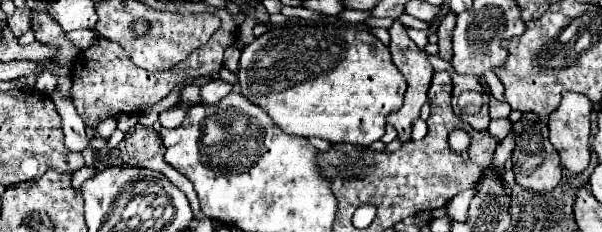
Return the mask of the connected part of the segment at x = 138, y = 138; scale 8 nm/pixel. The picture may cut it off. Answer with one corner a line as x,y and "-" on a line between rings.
137,123
133,133
131,131
125,133
123,141
119,143
119,149
121,149
121,159
127,165
155,169
167,175
179,189
183,189
183,193
191,203
193,213
201,215
199,199
197,199
197,193
193,191
193,185
177,169
173,169
163,161
163,143
159,139
159,133
153,127
143,127
141,123

